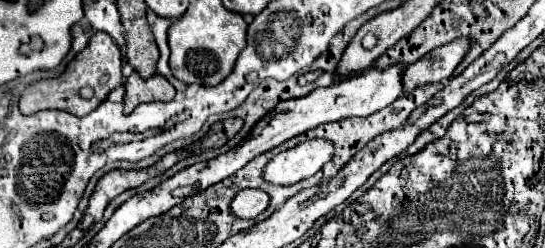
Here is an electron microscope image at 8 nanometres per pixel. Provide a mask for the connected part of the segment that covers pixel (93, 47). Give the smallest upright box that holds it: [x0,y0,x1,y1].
[19,32,123,116]

